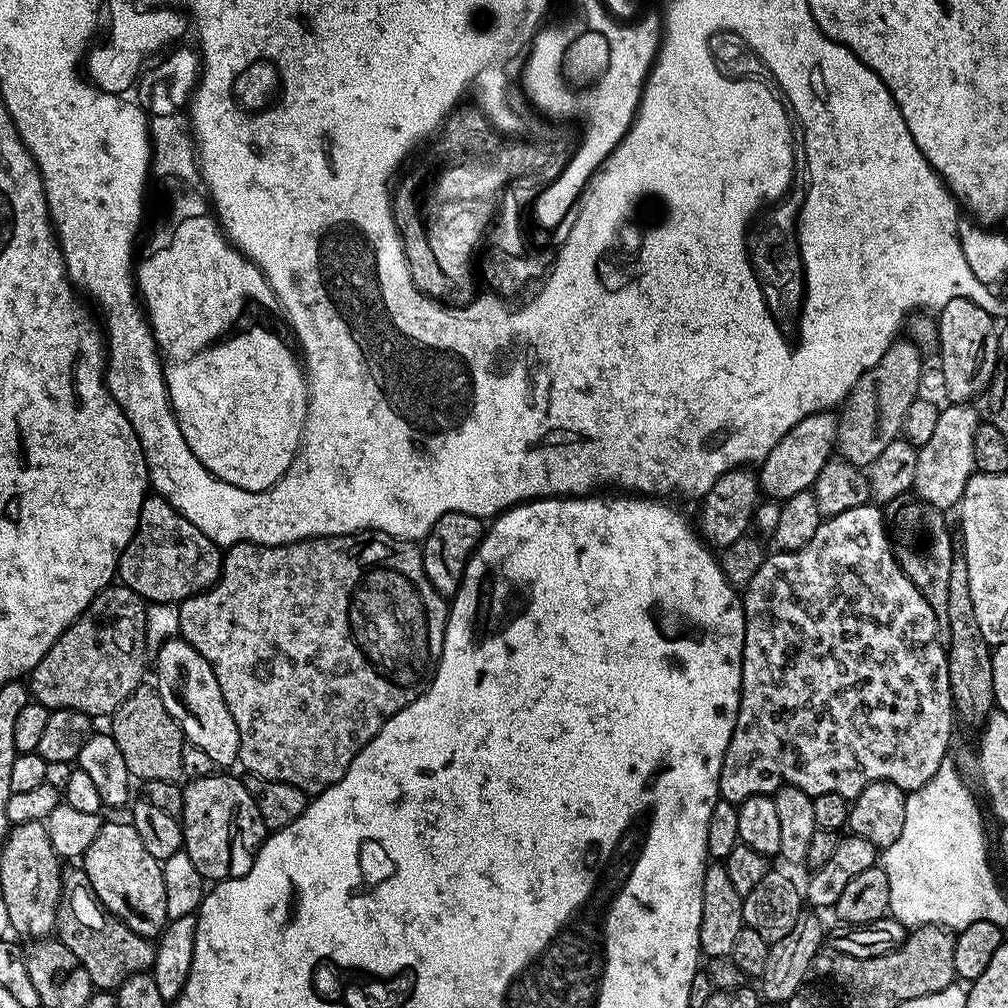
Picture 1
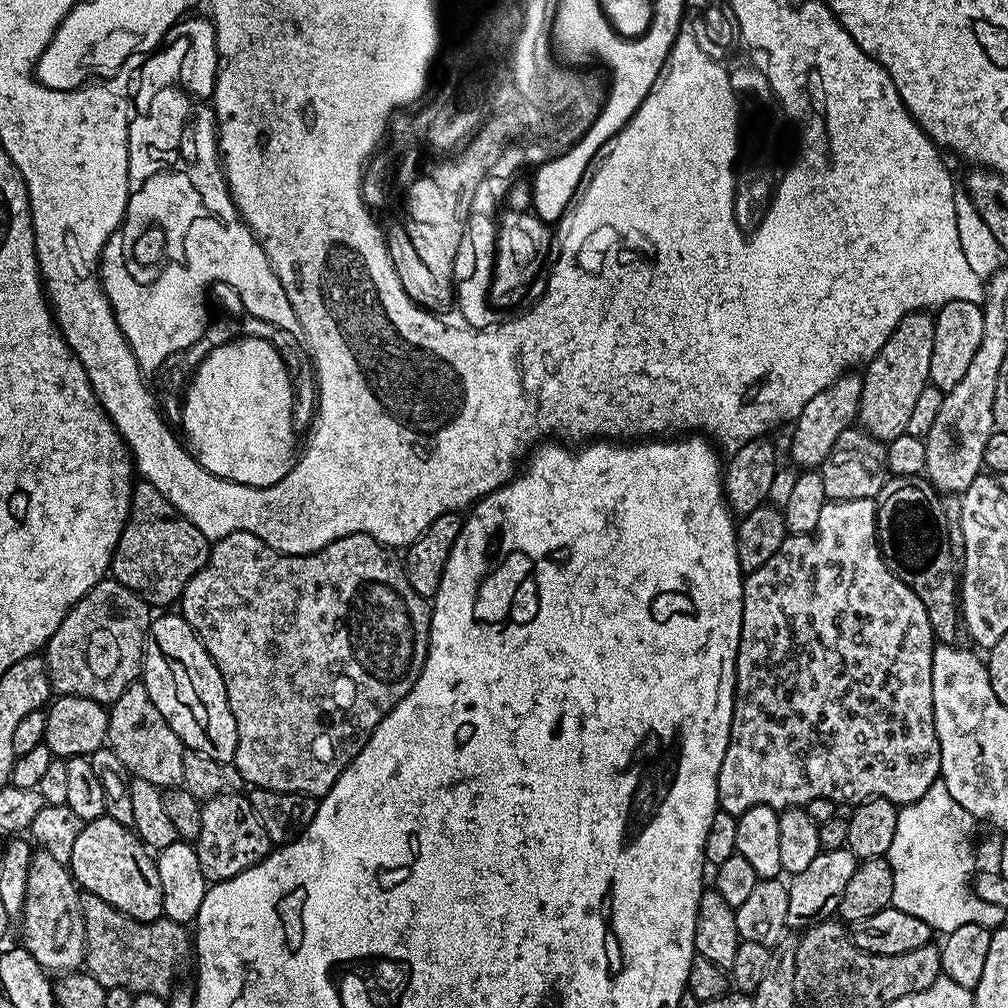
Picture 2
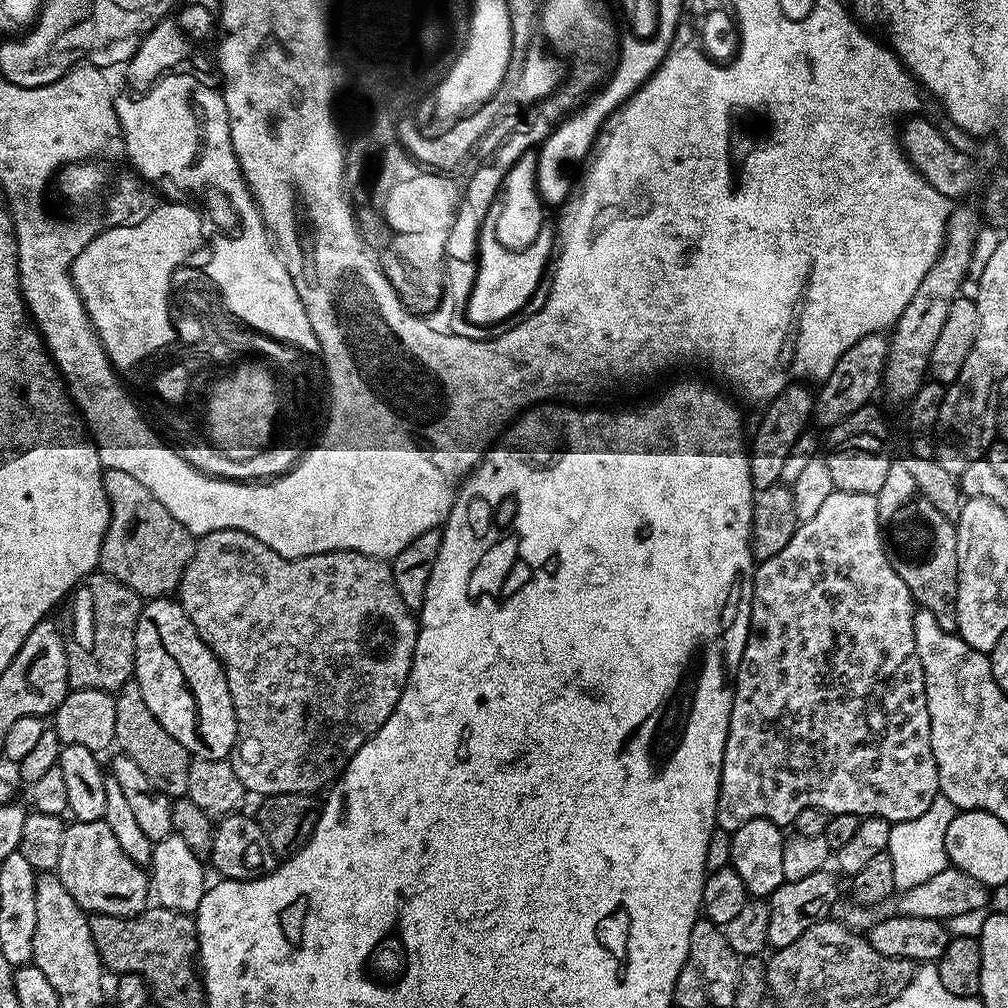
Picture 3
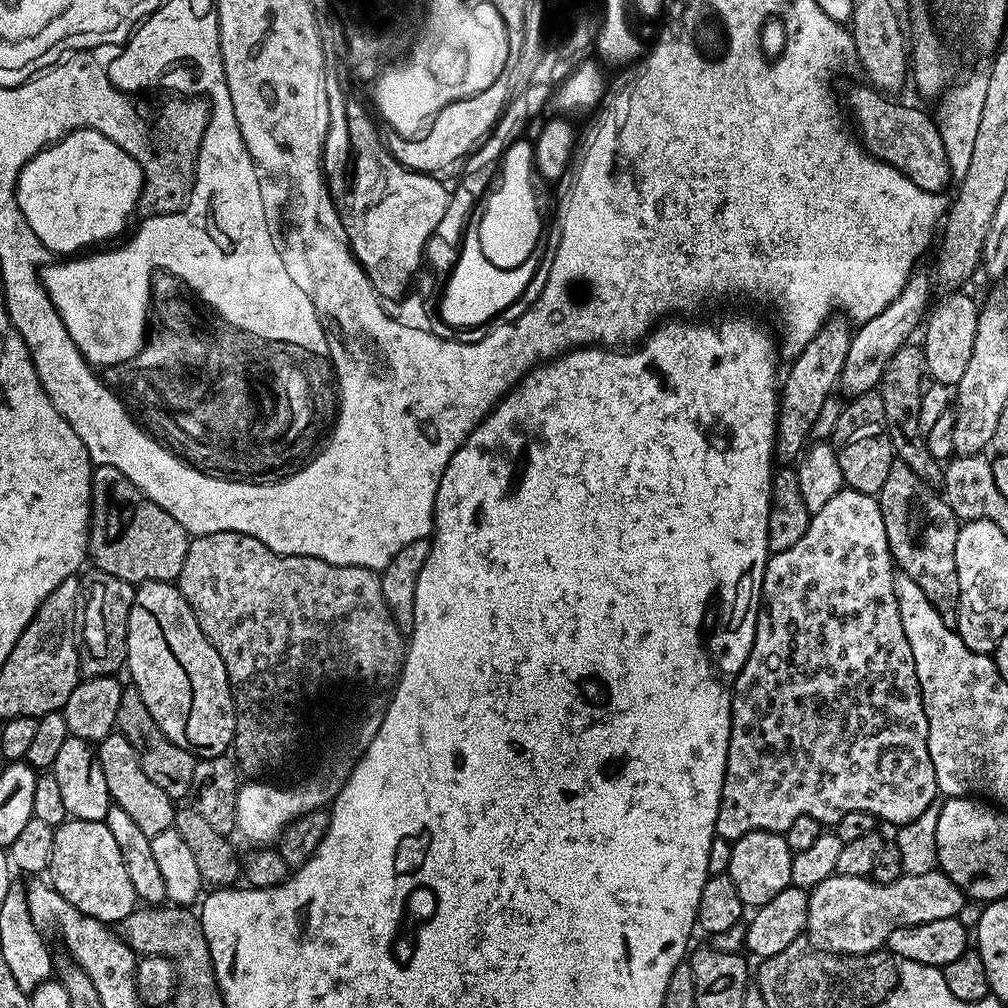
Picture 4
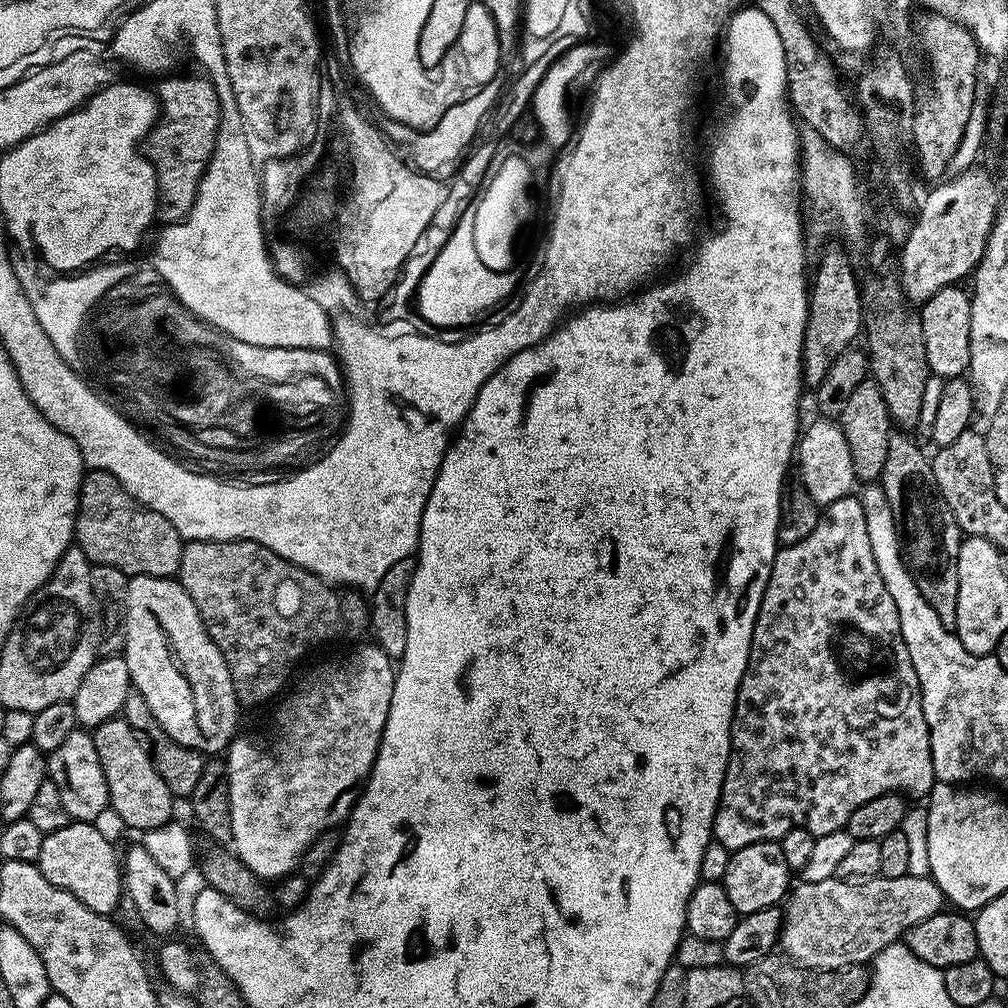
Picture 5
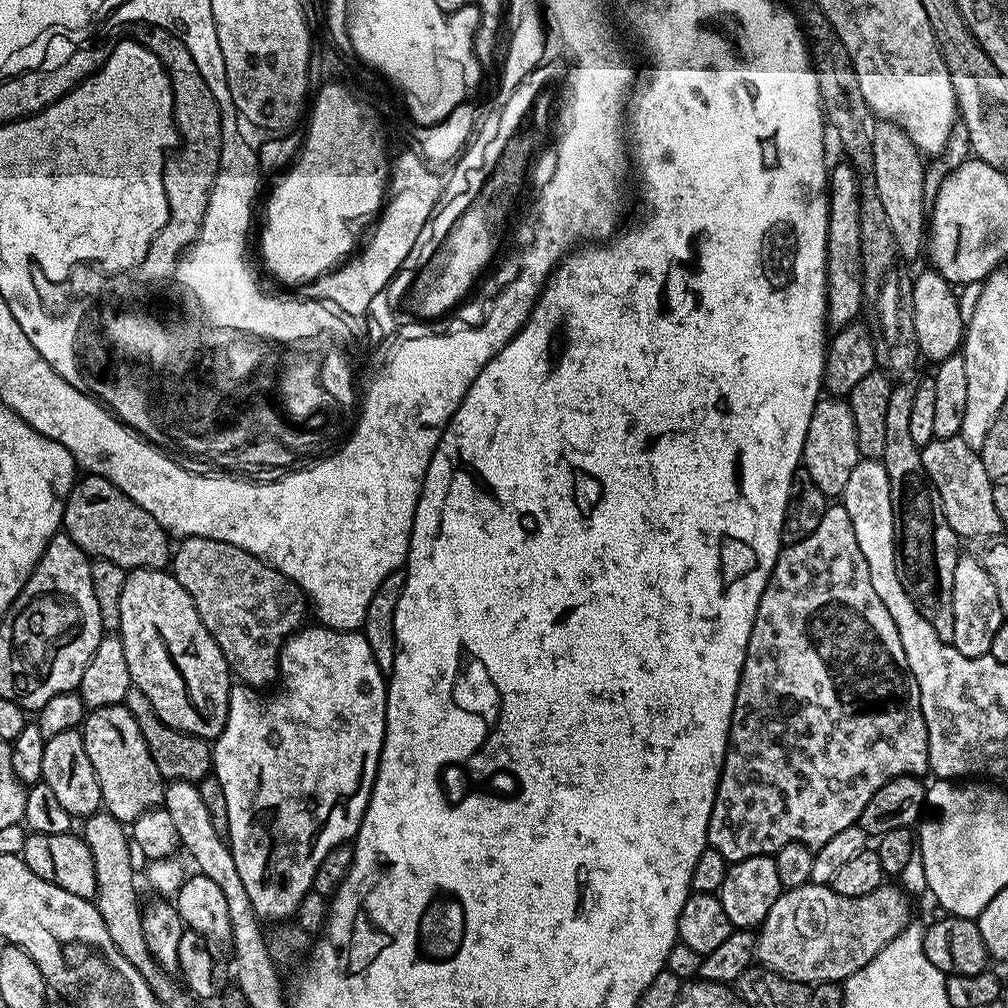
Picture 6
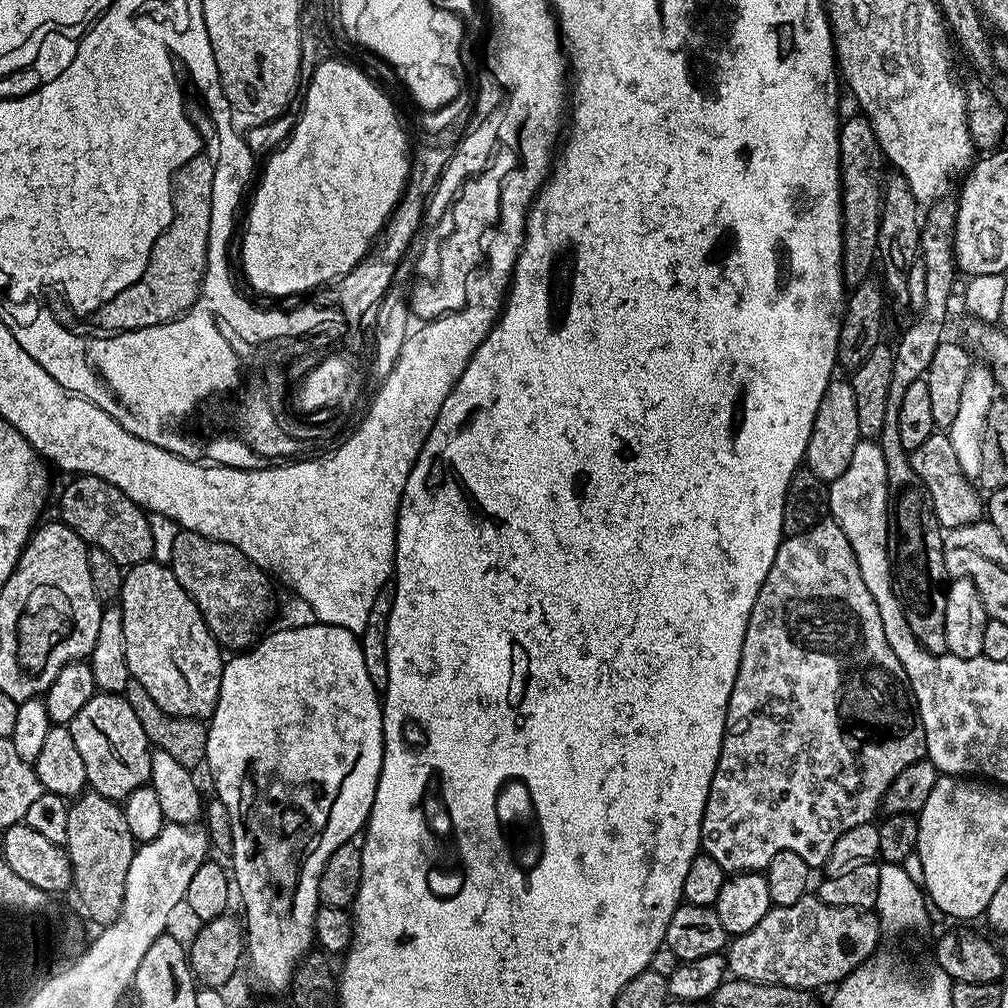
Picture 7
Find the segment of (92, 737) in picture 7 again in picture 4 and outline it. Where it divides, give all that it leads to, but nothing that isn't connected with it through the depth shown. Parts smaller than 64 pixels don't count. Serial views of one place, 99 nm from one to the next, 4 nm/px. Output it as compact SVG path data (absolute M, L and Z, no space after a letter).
M113 730L108 737L99 741L96 756L102 766L102 775L106 777L106 790L110 790L113 805L126 810L128 817L131 817L131 821L142 833L154 837L175 825L177 805L168 797L166 790L161 790L155 782L146 778L146 770L142 770L139 754L121 732Z

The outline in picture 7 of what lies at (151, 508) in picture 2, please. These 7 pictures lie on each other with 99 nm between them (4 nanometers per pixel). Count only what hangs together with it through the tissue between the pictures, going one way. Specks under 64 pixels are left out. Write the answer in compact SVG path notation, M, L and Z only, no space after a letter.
M77 475L60 496L59 519L70 526L93 548L106 550L114 562L122 566L141 564L153 559L154 539L149 513L137 506L118 486L110 486L102 478Z

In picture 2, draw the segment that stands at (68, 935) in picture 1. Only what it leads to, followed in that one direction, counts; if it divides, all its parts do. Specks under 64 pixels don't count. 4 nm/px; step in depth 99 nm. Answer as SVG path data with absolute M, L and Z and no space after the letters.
M103 910L104 912L91 912L87 913L84 922L84 964L86 965L86 971L88 975L93 976L93 978L101 984L105 990L109 988L125 988L130 990L133 994L149 992L150 994L158 995L160 997L168 997L172 993L174 985L177 983L178 977L176 977L176 971L180 968L180 963L184 960L184 955L189 955L190 952L190 932L187 927L173 920L167 918L161 918L158 920L152 920L148 924L143 924L140 920L135 920L130 918L124 912L118 912L115 910Z

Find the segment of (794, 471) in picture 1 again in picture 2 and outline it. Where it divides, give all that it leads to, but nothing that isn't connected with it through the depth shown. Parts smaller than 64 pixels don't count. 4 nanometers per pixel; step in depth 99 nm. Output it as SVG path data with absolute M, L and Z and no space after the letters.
M849 370L836 379L826 390L814 394L810 402L800 411L800 415L794 421L796 429L792 432L792 460L793 465L804 470L819 469L822 461L835 452L841 443L840 435L851 424L857 423L860 415L860 399L862 398L863 375Z

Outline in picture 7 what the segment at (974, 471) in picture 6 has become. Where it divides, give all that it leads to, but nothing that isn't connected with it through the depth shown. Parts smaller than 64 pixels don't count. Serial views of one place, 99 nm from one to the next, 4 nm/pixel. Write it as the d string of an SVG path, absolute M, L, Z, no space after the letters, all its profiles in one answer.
M937 430L932 433L918 450L911 452L914 474L922 478L926 490L932 499L934 514L938 518L941 529L947 530L973 524L986 512L986 504L978 491L977 485L969 477L962 475L958 466L958 458L954 458L954 445L950 443L947 431Z

